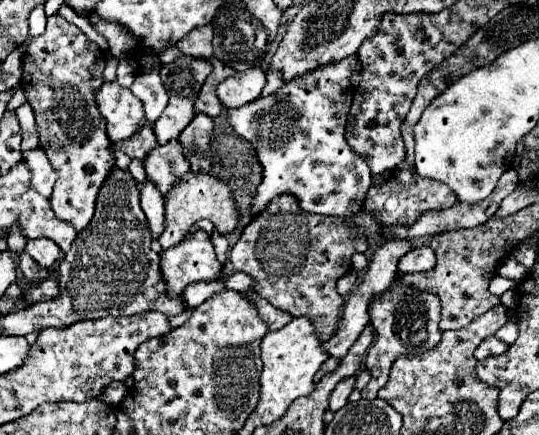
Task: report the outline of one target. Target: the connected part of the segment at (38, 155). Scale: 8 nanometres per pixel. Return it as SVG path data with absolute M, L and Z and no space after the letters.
M40 148L28 150L24 154L24 160L28 162L28 166L32 170L32 188L36 192L40 192L42 196L50 196L52 186L56 182L56 170L52 170L52 164L48 164L44 150L40 150Z

